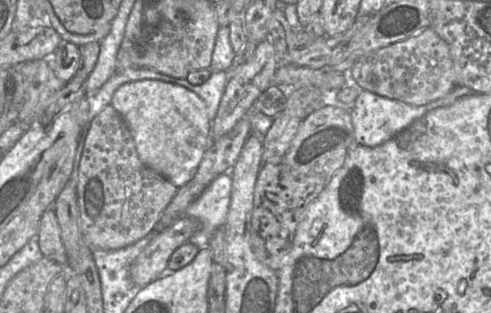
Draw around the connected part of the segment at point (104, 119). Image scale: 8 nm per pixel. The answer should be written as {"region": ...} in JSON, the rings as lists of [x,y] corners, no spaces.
{"region":[[[107,105],[90,123],[76,186],[80,230],[90,249],[117,250],[151,233],[178,188],[141,163],[125,122]]]}

